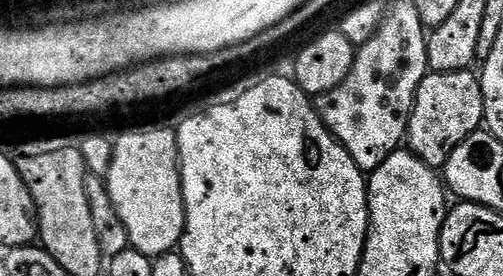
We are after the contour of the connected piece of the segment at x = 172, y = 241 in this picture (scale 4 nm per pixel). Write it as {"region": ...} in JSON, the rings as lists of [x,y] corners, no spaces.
{"region":[[[136,129],[115,138],[116,153],[108,166],[108,193],[120,212],[120,221],[128,228],[131,248],[153,259],[171,253],[184,235],[184,184],[180,181],[180,147],[175,132],[168,129]]]}

